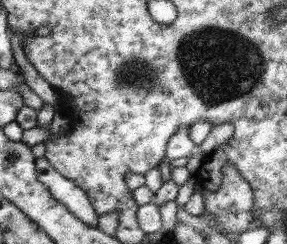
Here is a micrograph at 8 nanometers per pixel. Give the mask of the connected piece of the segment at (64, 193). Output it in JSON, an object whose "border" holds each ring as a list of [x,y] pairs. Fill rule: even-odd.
{"border":[[[35,158],[34,172],[37,180],[46,186],[50,195],[65,205],[66,209],[74,214],[74,217],[77,217],[84,225],[91,228],[96,227],[96,212],[81,189],[56,172],[45,158]]]}

